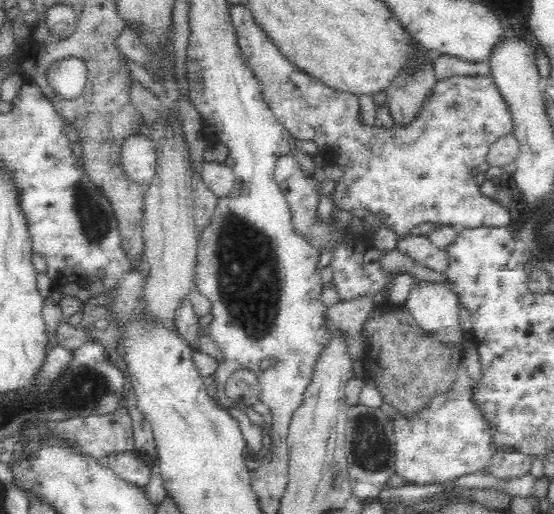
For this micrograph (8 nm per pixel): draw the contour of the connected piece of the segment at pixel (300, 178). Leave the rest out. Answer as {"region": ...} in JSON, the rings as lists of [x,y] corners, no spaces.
{"region":[[[283,155],[275,164],[276,183],[281,188],[283,196],[288,202],[291,223],[295,233],[301,236],[310,246],[317,248],[318,251],[326,252],[332,250],[330,268],[334,281],[334,288],[338,292],[340,301],[352,300],[362,296],[369,296],[379,300],[379,293],[387,294],[395,286],[399,275],[396,272],[388,272],[382,264],[382,259],[386,256],[386,249],[378,250],[374,247],[372,237],[364,233],[356,232],[354,220],[342,222],[342,226],[329,216],[322,218],[319,215],[320,205],[320,182],[313,176],[308,176],[302,172],[300,164],[292,155]]]}

